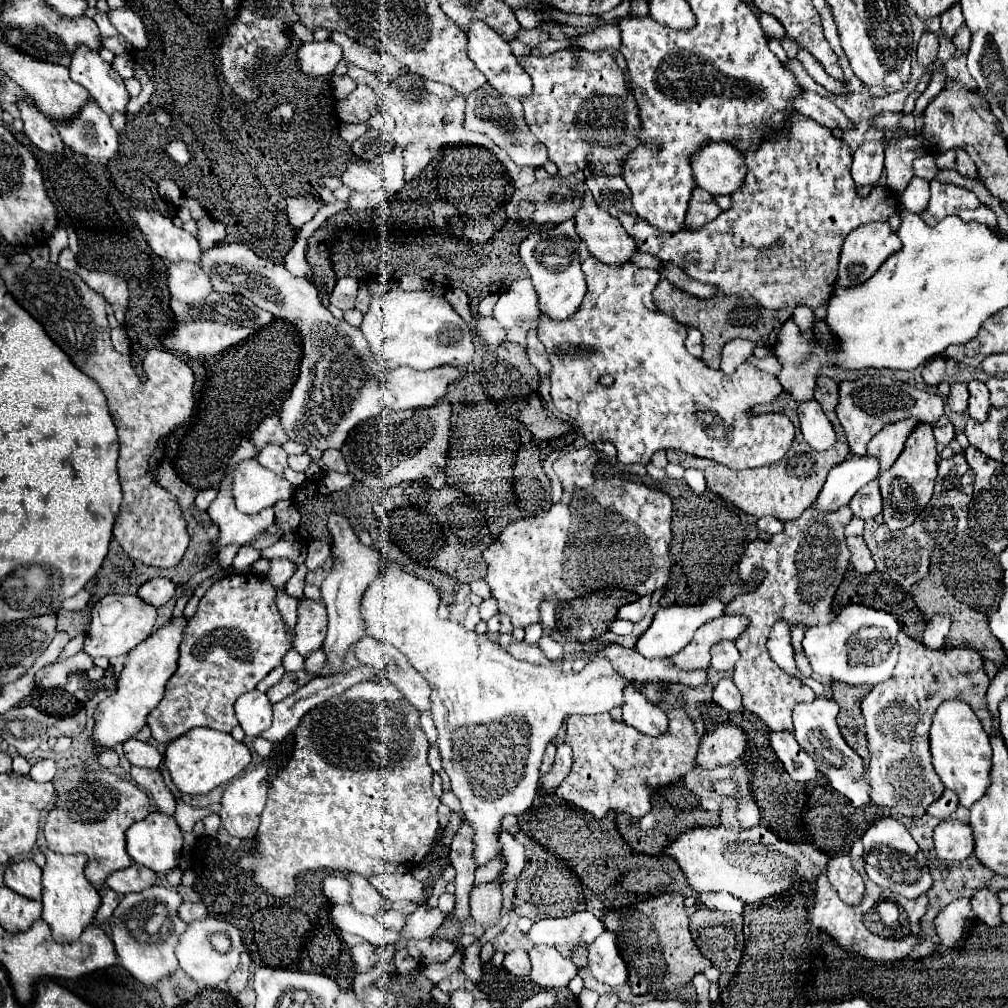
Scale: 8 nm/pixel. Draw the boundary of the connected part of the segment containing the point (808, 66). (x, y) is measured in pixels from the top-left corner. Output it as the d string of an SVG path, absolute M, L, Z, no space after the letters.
M799 50L799 54L797 54L797 58L801 60L801 64L805 66L805 70L809 72L809 76L815 80L815 82L819 82L825 90L829 90L829 92L833 92L833 94L845 94L845 86L839 82L839 80L835 80L835 78L831 78L825 70L823 70L823 66L807 52L807 50Z

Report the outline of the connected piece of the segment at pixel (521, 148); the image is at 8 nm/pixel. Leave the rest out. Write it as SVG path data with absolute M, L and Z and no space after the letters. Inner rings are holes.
M485 84L483 88L479 88L479 90L475 90L473 94L467 96L465 128L489 136L519 166L535 166L535 168L539 168L539 166L543 166L547 162L547 150L545 150L545 146L541 142L537 142L537 138L533 138L533 134L525 126L521 102L517 98L509 98L507 94L499 94L489 84Z

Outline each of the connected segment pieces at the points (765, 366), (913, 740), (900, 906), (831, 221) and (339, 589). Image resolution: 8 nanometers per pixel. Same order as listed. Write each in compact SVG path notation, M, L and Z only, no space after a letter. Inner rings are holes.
M749 356L747 362L753 364L753 366L757 366L759 370L771 372L771 374L777 374L777 372L781 370L781 364L777 362L775 356L767 356L767 358L755 358L755 356Z
M901 626L897 642L899 664L895 666L891 678L873 686L873 690L861 702L871 752L869 764L871 802L875 806L889 807L889 812L893 809L895 812L901 812L903 816L921 817L937 798L941 798L945 790L945 784L941 782L941 778L937 778L933 770L929 752L929 728L935 710L945 700L961 698L973 708L973 712L983 722L987 734L991 736L993 716L987 712L985 706L985 694L991 680L983 670L983 658L975 650L969 648L931 650L925 648L921 642L909 638L905 630L901 630Z
M861 860L861 876L865 880L865 894L861 898L861 904L849 906L839 898L837 890L831 886L827 876L823 874L821 880L817 880L817 894L815 894L815 902L811 906L811 924L817 926L819 930L827 932L829 936L833 936L833 940L847 952L855 952L869 960L901 960L901 956L907 956L921 942L921 918L927 912L929 898L921 896L919 900L913 902L891 890L877 886L875 882L871 882L867 878L867 874L863 870L863 860ZM867 914L877 914L879 922L891 932L891 936L885 938L885 936L879 936L877 932L873 932L867 926L867 920L865 920Z
M793 114L789 120L793 122L789 122L785 134L777 138L771 136L761 144L757 152L745 154L747 176L743 186L733 192L731 208L707 226L669 234L649 226L637 216L621 214L619 220L627 234L637 242L637 248L641 252L657 256L659 260L679 266L693 280L713 284L725 294L747 292L765 308L795 310L797 306L817 308L821 304L827 304L835 290L837 264L843 240L863 222L889 220L897 212L897 198L893 194L893 210L889 210L889 206L873 206L867 198L857 196L853 178L851 174L847 174L851 170L853 160L849 146L843 140L837 140L829 128L819 126L803 114Z
M335 512L327 514L327 528L333 538L333 546L331 546L333 566L321 584L321 596L327 608L327 616L329 616L329 628L327 628L327 638L323 642L323 650L327 654L327 664L335 668L335 672L339 672L343 664L343 656L349 650L349 644L365 636L365 628L361 624L363 622L361 620L361 596L365 588L369 586L369 582L377 576L379 552L371 546L361 544L361 540L353 532L353 522L343 514L335 514Z

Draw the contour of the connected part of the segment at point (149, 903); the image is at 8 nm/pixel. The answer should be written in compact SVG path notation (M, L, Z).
M151 886L139 894L127 894L109 920L111 940L119 954L121 966L145 986L155 986L161 978L177 970L177 958L173 950L179 934L187 928L187 924L177 914L179 906L181 896L175 890Z

